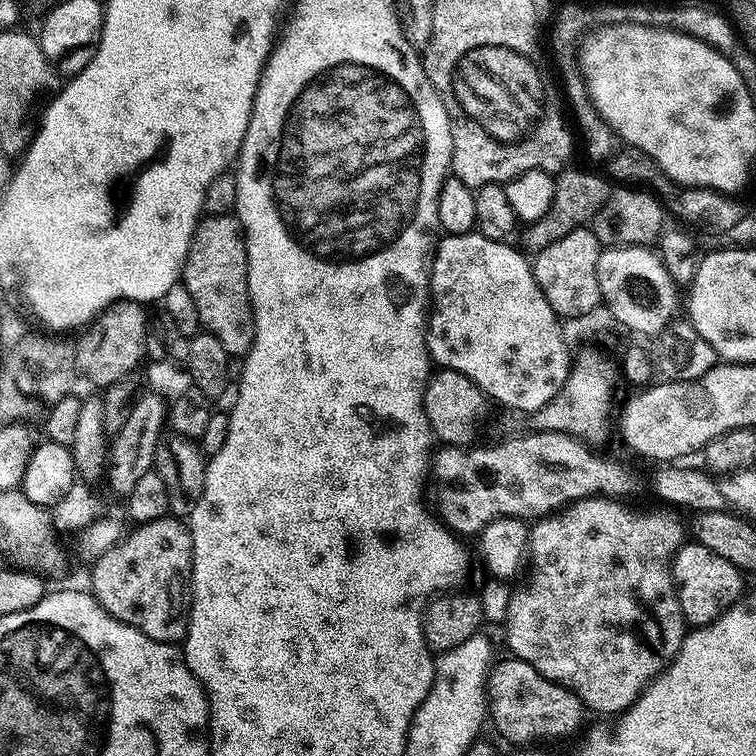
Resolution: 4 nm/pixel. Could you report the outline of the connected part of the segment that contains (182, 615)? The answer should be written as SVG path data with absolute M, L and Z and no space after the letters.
M164 516L161 520L148 518L145 524L129 531L124 539L106 550L94 563L92 568L92 585L90 591L97 602L110 615L134 626L142 634L160 644L176 644L188 635L188 616L186 615L186 578L180 574L192 571L192 534L187 523L171 520Z

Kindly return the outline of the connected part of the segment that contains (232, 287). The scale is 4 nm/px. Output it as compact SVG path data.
M208 214L197 223L184 259L182 283L193 299L200 328L218 338L229 357L243 357L252 339L252 305L248 302L248 246L235 215Z

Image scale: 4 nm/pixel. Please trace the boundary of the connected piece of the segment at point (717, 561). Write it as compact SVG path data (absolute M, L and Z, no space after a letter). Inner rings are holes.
M695 542L681 544L672 559L672 583L676 586L676 597L685 621L692 626L715 625L727 613L724 611L739 598L740 591L742 596L745 591L743 579L740 569L726 562L722 554L714 554L714 550Z

